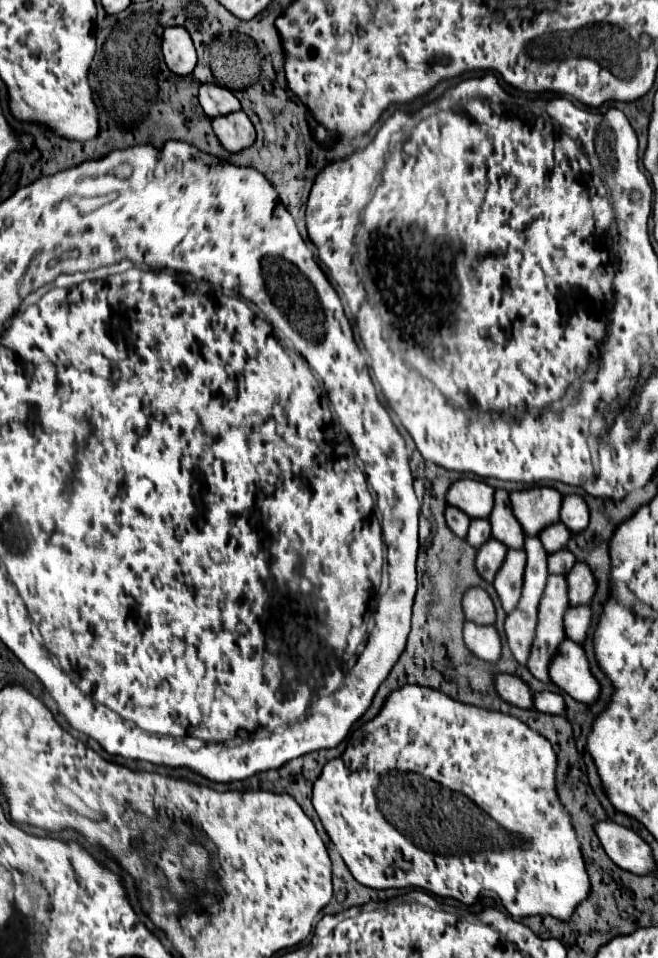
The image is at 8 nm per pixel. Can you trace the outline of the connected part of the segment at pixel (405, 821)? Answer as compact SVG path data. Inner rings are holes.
M406 685L398 691L394 691L388 701L384 703L382 711L376 719L368 723L368 745L348 745L342 757L332 759L326 763L322 775L314 783L314 795L312 805L330 835L332 843L340 851L344 863L348 865L354 879L366 887L372 889L406 889L406 887L418 887L438 897L452 897L460 903L472 907L478 897L486 895L490 891L496 899L500 899L500 905L512 915L512 917L528 917L528 915L552 915L556 919L568 919L576 905L586 899L590 891L590 879L586 873L586 865L582 859L580 843L576 839L570 813L560 803L556 795L556 753L552 751L552 745L548 739L526 727L520 719L504 715L500 711L486 711L474 705L464 705L448 695L418 687L418 685ZM462 797L470 799L470 807L462 807Z

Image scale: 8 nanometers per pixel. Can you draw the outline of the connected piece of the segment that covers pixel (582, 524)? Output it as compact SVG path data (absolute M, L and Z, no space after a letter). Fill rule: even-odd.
M568 495L562 499L562 511L560 511L560 523L570 527L570 533L576 535L578 531L584 531L588 527L588 507L580 495Z

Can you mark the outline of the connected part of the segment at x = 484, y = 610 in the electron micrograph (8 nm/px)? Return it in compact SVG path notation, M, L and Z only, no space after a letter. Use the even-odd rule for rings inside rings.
M472 587L472 589L468 589L464 593L462 609L464 609L466 621L484 623L484 625L494 625L494 621L496 621L494 603L488 597L488 593L484 589L480 589L480 587Z

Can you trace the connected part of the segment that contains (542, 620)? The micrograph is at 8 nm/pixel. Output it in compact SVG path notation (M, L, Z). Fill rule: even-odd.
M550 575L546 581L544 595L538 605L538 627L534 635L534 647L530 651L530 663L526 663L532 677L548 683L548 663L556 653L558 645L566 639L562 627L562 615L568 609L566 577Z

